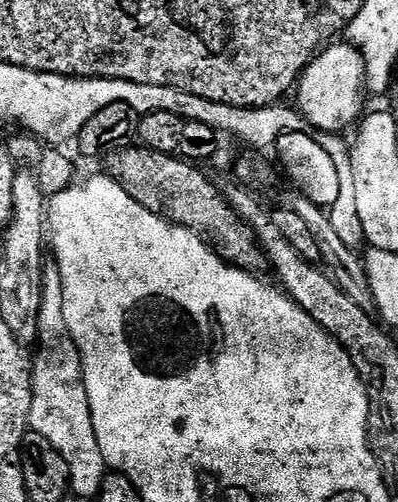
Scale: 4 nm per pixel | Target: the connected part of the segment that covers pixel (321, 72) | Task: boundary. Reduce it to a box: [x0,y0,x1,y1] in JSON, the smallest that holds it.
[295,43,365,134]

